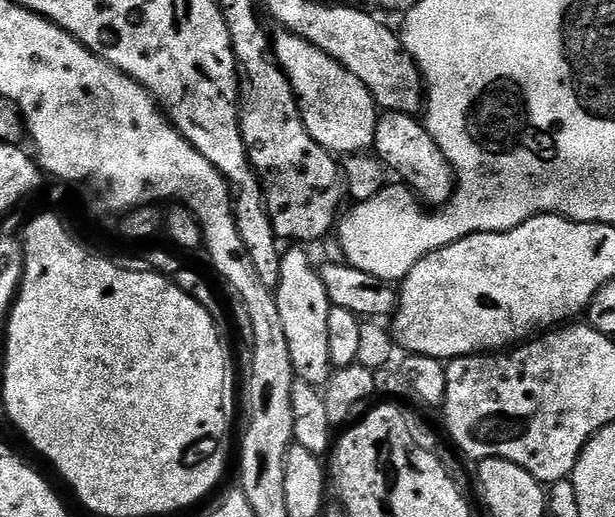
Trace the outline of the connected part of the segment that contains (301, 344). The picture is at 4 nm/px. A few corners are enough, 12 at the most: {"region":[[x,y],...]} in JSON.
{"region":[[304,249],[281,256],[279,320],[294,375],[329,381],[329,297]]}

